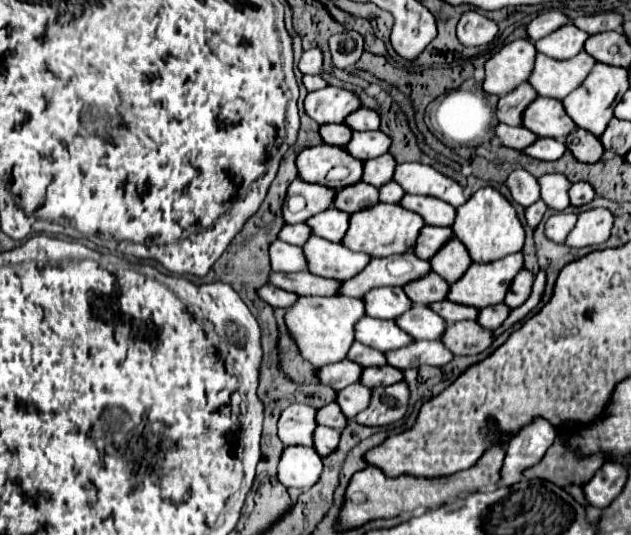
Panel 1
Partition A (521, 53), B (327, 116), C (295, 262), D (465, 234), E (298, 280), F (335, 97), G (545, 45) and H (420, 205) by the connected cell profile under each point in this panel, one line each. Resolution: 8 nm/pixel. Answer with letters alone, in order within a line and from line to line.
A
B F
C
D
E
G
H

